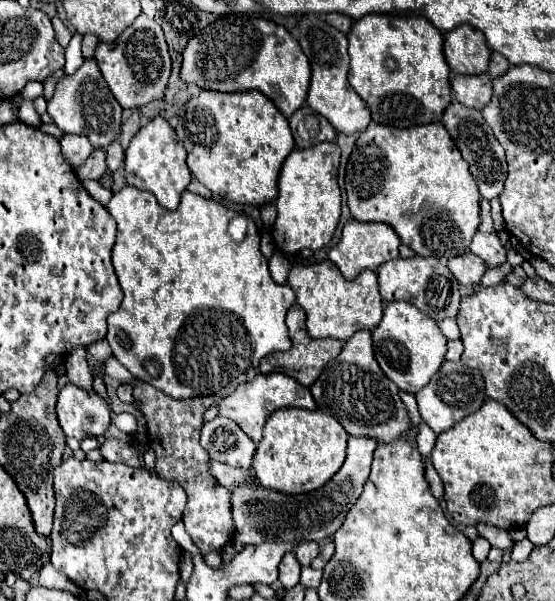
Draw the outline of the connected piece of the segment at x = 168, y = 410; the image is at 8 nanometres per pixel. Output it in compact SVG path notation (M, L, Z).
M131 381L133 405L141 411L147 421L147 443L157 455L155 473L167 479L177 479L187 491L187 507L183 523L193 543L207 553L221 553L223 547L233 539L235 525L231 513L231 493L217 483L211 473L211 457L199 443L199 433L203 427L205 411L215 405L213 397L195 397L175 401L165 393L157 391L153 385L143 381Z

